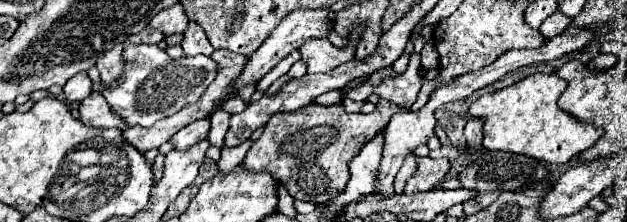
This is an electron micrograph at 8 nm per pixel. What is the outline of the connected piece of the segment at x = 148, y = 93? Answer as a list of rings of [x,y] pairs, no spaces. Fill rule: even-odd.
[[[130,45],[124,49],[124,81],[120,85],[96,83],[94,89],[100,91],[112,109],[126,121],[126,125],[150,127],[156,121],[178,113],[182,107],[196,103],[208,85],[216,79],[218,63],[208,55],[172,59],[158,45]]]

